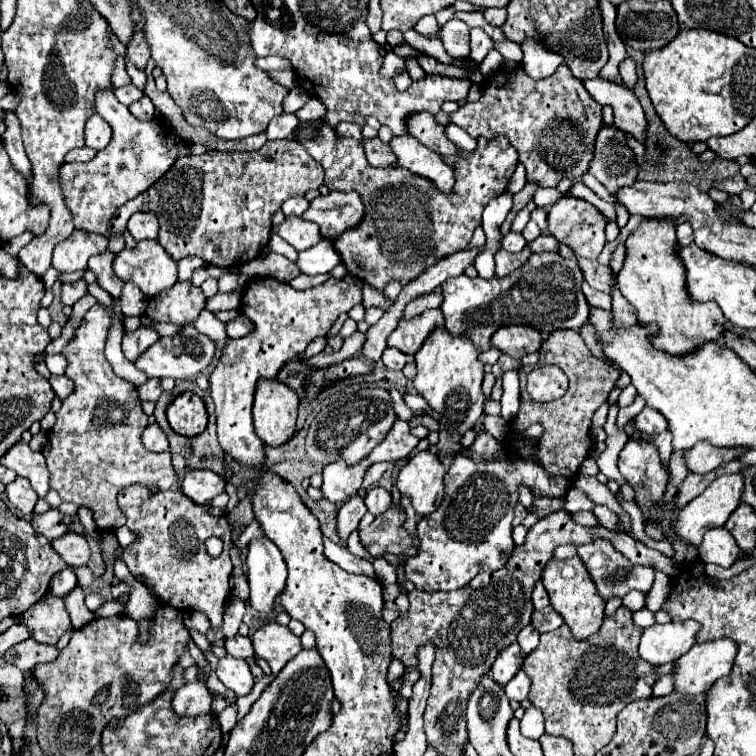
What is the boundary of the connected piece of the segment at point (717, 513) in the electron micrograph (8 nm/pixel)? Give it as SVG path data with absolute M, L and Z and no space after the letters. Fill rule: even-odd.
M740 473L716 477L716 479L706 487L706 491L704 491L700 497L692 499L686 507L682 507L682 509L678 511L678 519L676 519L676 523L672 525L674 533L676 533L678 537L682 537L684 541L692 543L692 545L700 545L700 541L702 541L702 537L704 537L704 533L706 533L708 529L712 529L712 527L722 527L722 525L728 521L730 513L740 505L742 491L744 491L744 477L742 477Z

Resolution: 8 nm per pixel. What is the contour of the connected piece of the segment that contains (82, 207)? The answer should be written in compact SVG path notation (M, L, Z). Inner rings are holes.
M112 91L98 93L96 113L102 115L114 131L110 145L98 151L88 163L66 163L60 169L60 183L76 229L106 235L108 223L116 209L150 189L176 163L178 157L190 155L190 145L178 137L164 119L136 119L128 107L114 97Z

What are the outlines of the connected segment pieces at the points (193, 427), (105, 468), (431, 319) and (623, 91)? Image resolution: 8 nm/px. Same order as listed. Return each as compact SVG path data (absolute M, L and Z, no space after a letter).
M182 393L168 405L168 423L170 427L186 437L198 435L208 421L204 401L196 393Z
M96 303L64 349L68 359L66 375L76 387L56 413L56 425L48 433L46 455L46 465L52 473L52 489L56 489L64 501L90 509L98 531L112 531L126 523L116 503L120 489L138 483L144 487L156 485L164 491L172 489L180 479L170 463L170 451L152 453L144 449L140 435L148 425L148 417L140 407L138 391L132 383L114 375L112 365L104 357L112 317L112 305Z
M426 309L424 313L408 319L408 321L400 321L400 325L392 331L392 335L388 337L388 347L396 347L402 353L410 353L414 355L420 345L426 341L426 337L432 333L432 329L436 329L438 325L444 325L444 315L440 309Z
M588 79L584 81L584 87L594 97L594 101L598 101L600 105L610 105L614 109L614 123L618 129L624 129L626 133L632 133L638 141L644 141L646 117L632 91L616 81L604 79Z

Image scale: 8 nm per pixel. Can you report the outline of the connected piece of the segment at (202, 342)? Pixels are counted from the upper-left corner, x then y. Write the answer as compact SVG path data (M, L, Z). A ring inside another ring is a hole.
M186 325L182 335L162 337L152 347L148 347L134 361L134 365L142 369L148 377L196 379L196 375L208 367L210 355L214 355L214 343L206 335L198 333L194 325ZM186 341L196 341L202 347L202 353L198 357L186 353Z

